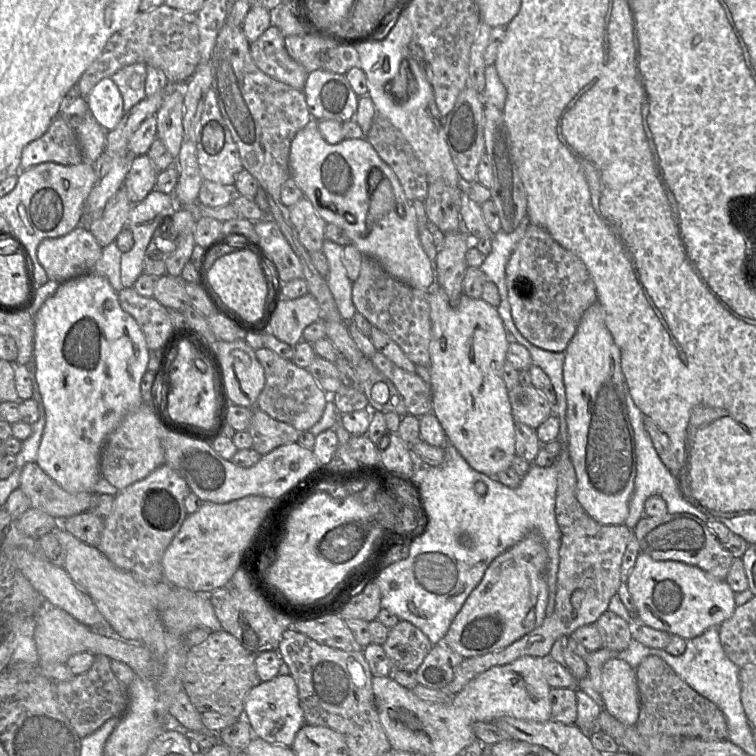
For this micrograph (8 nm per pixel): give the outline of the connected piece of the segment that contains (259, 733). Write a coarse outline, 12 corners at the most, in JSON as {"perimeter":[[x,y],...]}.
{"perimeter":[[290,674],[250,689],[253,734],[290,747],[305,724]]}

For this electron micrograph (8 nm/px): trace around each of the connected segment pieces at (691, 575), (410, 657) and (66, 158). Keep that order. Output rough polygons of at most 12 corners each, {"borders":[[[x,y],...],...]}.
{"borders":[[[640,552],[637,624],[686,640],[730,618],[725,580]],[[408,621],[382,645],[392,669],[416,671],[434,645]],[[57,115],[22,151],[20,170],[84,161],[75,130]]]}

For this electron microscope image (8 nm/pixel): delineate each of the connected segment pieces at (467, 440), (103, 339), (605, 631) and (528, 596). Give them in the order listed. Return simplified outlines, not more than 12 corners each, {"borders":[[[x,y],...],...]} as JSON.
{"borders":[[[427,289],[432,412],[476,471],[511,467],[497,308]],[[108,279],[34,315],[36,462],[94,493],[149,348]],[[610,610],[596,626],[602,648],[623,651],[633,626]],[[531,531],[496,557],[443,642],[464,659],[546,618],[548,553]]]}

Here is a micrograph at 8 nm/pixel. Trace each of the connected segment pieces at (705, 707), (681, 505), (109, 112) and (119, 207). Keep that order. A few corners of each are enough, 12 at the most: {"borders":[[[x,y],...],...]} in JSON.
{"borders":[[[661,657],[635,669],[643,736],[727,740],[721,709]],[[624,378],[634,432],[636,477],[624,524],[632,530],[645,516],[648,497],[659,495],[669,514],[708,516],[682,496],[659,458]],[[103,78],[86,97],[89,112],[105,131],[124,115],[122,95]],[[123,184],[89,231],[102,248],[126,227],[132,206]]]}

